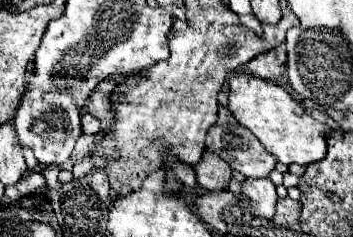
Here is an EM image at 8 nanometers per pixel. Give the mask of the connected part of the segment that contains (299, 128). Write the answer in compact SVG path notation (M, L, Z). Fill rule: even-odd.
M235 72L229 78L229 104L227 108L233 112L235 120L249 128L261 144L281 162L281 164L313 164L321 160L327 152L325 144L325 132L329 132L329 126L309 116L299 102L291 98L291 94L263 78L257 78L253 74Z

